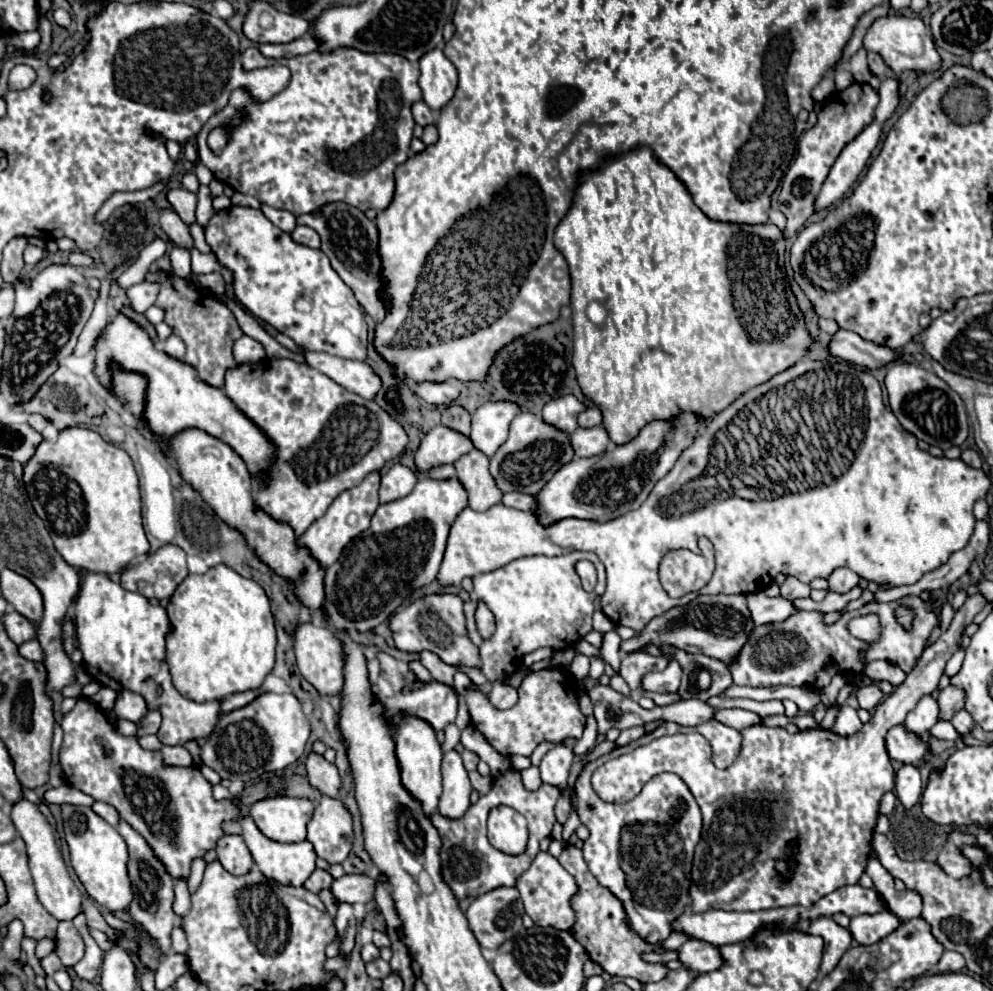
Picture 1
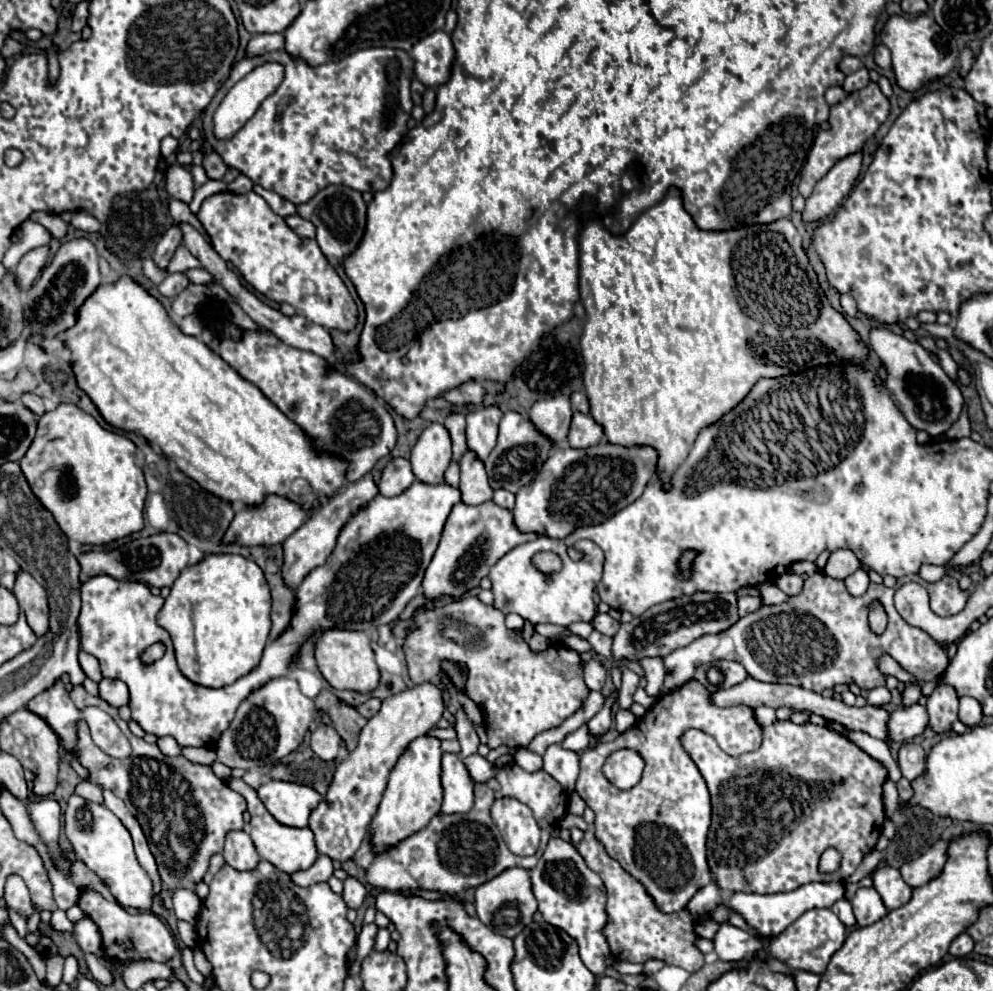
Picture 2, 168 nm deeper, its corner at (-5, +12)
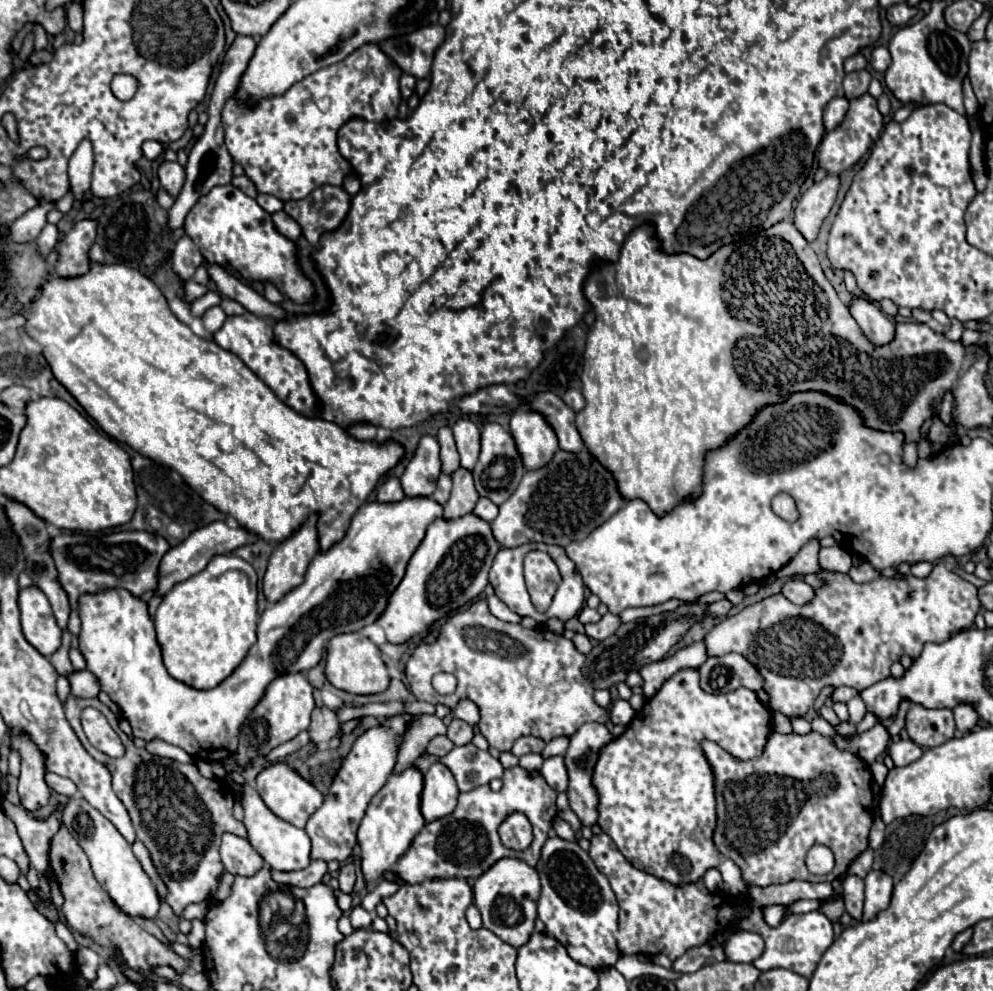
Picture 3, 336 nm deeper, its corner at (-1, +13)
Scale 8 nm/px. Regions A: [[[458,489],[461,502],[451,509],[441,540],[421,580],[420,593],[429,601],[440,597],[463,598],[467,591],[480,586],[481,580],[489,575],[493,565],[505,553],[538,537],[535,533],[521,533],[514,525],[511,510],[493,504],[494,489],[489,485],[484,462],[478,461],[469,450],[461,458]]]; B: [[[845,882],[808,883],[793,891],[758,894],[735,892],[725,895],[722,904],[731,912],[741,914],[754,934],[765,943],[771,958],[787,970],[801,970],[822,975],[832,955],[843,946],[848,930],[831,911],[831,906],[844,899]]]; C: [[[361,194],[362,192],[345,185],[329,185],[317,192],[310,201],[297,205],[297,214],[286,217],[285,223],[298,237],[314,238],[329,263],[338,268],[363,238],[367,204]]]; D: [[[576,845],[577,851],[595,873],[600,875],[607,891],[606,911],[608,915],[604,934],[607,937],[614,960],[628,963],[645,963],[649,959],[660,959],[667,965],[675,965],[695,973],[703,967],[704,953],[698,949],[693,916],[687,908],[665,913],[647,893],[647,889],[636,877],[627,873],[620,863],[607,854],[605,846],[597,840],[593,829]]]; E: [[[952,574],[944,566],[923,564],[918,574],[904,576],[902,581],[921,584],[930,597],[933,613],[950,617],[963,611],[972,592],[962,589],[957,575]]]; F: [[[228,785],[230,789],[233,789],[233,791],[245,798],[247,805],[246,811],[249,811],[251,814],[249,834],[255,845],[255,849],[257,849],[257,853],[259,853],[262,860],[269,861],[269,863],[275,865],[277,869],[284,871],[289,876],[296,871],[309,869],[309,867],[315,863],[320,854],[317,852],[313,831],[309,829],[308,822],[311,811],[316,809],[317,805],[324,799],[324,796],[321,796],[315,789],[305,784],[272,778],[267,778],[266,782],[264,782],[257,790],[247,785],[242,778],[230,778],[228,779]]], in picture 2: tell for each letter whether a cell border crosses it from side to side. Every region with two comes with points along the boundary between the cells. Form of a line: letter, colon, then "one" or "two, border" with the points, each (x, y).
A: two, border (491, 500), (474, 505), (461, 502)
B: two, border (829, 908), (810, 908), (780, 932), (762, 938)
C: two, border (297, 214), (313, 225), (315, 229), (314, 237)
D: one
E: two, border (949, 572), (932, 582), (918, 575)
F: two, border (256, 790), (258, 798), (265, 808), (282, 824), (297, 827), (307, 826)

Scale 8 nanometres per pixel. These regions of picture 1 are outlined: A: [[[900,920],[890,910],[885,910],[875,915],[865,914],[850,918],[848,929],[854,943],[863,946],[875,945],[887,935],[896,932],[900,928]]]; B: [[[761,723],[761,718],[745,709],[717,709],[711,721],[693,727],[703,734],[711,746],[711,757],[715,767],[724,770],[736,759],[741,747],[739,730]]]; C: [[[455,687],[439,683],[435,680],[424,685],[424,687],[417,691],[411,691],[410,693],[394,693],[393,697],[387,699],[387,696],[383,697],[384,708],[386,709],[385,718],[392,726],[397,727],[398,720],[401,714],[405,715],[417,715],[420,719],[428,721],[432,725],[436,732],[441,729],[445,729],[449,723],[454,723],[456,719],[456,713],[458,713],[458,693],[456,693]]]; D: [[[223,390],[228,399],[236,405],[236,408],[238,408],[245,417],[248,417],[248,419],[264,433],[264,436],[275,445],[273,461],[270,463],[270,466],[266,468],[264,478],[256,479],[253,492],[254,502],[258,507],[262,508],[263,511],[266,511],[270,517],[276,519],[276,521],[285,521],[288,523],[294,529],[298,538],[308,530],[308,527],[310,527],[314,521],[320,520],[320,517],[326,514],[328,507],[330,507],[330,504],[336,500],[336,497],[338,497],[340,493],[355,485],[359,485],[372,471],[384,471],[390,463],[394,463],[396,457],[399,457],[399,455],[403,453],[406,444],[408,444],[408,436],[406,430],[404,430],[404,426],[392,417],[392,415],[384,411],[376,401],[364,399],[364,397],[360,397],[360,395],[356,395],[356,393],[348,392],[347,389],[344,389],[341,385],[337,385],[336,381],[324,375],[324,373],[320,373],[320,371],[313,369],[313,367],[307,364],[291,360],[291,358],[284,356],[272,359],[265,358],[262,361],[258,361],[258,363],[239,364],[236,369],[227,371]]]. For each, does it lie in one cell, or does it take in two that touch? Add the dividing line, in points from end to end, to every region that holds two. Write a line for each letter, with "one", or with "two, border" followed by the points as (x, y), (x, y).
A: one
B: two, border (712, 718), (725, 724), (738, 730)
C: one
D: one

